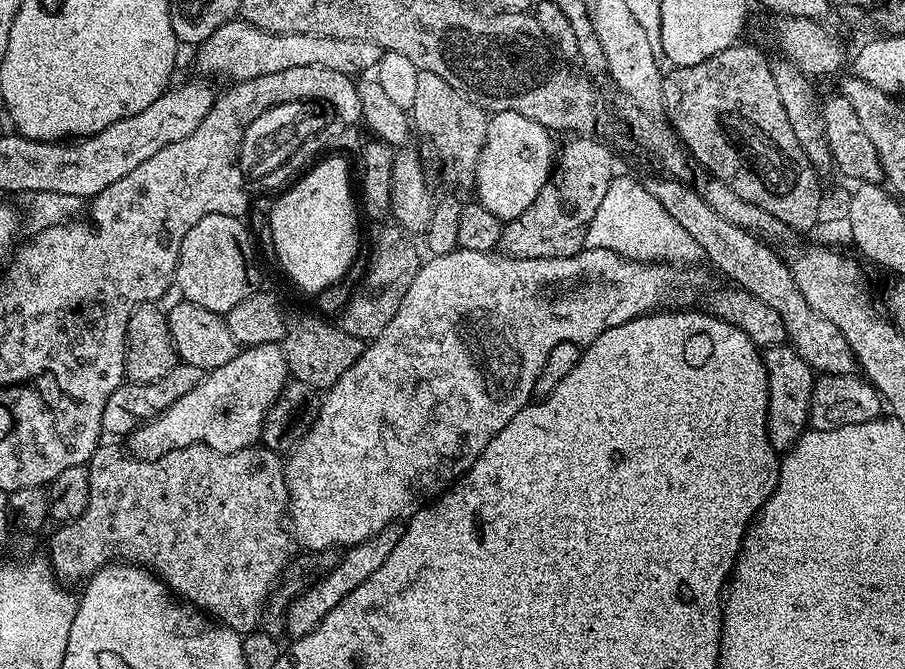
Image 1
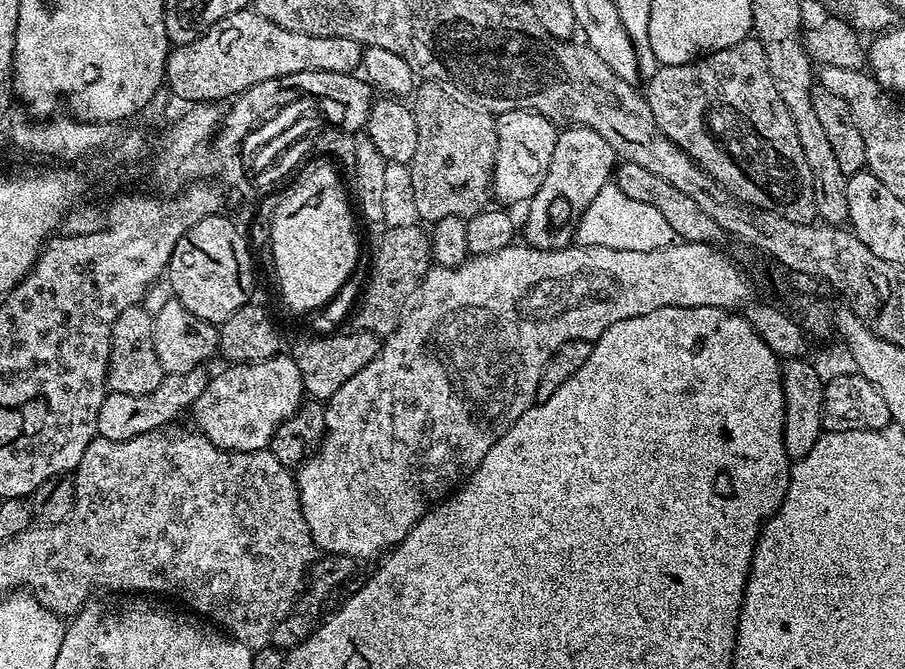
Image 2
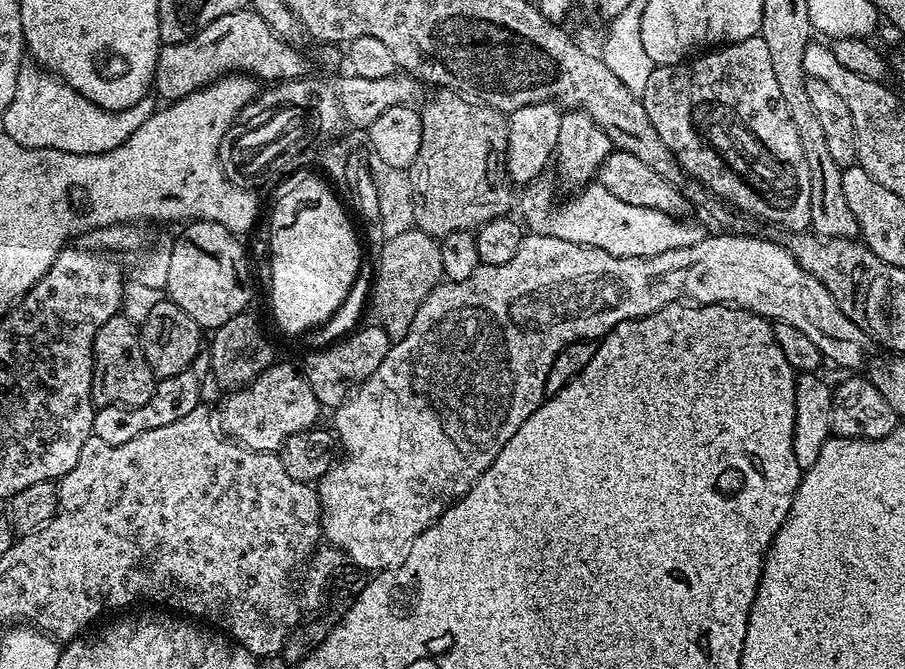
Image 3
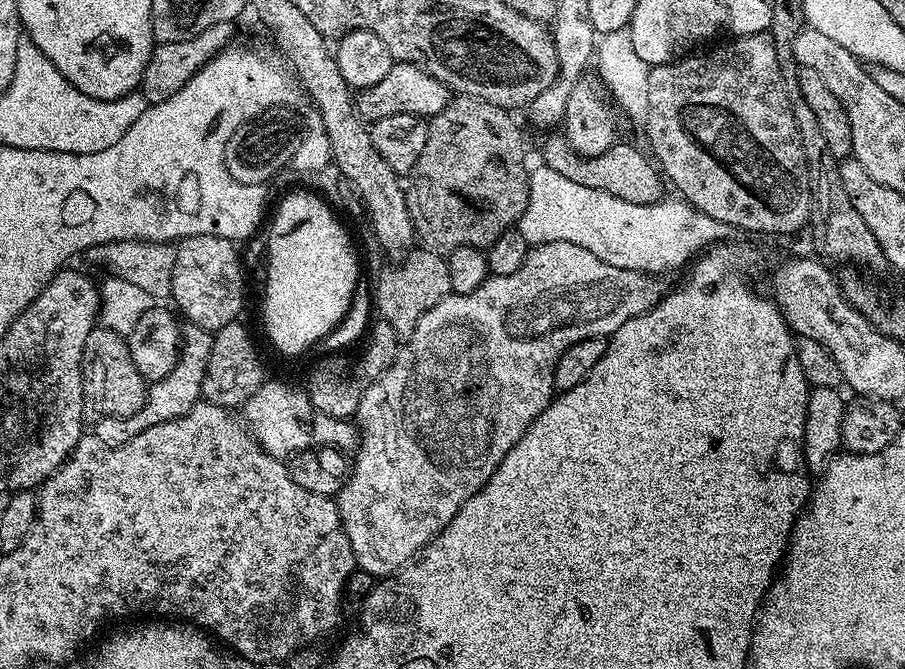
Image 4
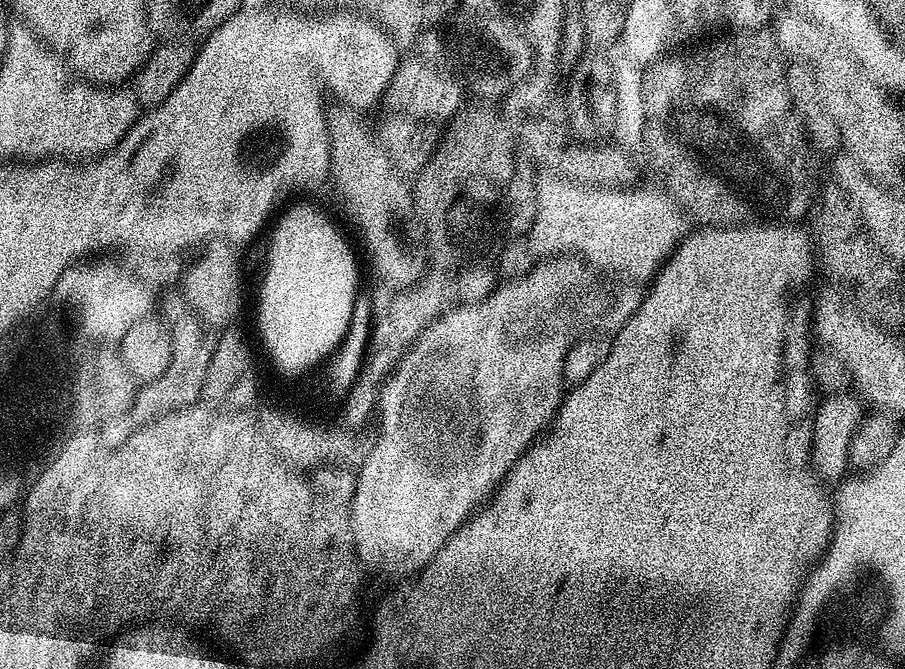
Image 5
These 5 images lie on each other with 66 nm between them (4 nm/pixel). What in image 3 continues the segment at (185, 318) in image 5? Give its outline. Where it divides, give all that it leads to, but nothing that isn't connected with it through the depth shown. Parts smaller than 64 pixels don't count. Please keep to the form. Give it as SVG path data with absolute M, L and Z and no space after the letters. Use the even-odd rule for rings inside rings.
M207 355L196 356L192 367L173 376L157 379L154 394L150 394L150 402L137 408L97 407L92 434L102 438L102 442L110 442L110 446L122 446L122 442L130 442L130 438L138 438L138 434L146 434L146 430L154 430L157 426L170 426L170 422L178 422L178 418L186 418L190 410L201 407L204 379L207 381L209 376L210 365Z

